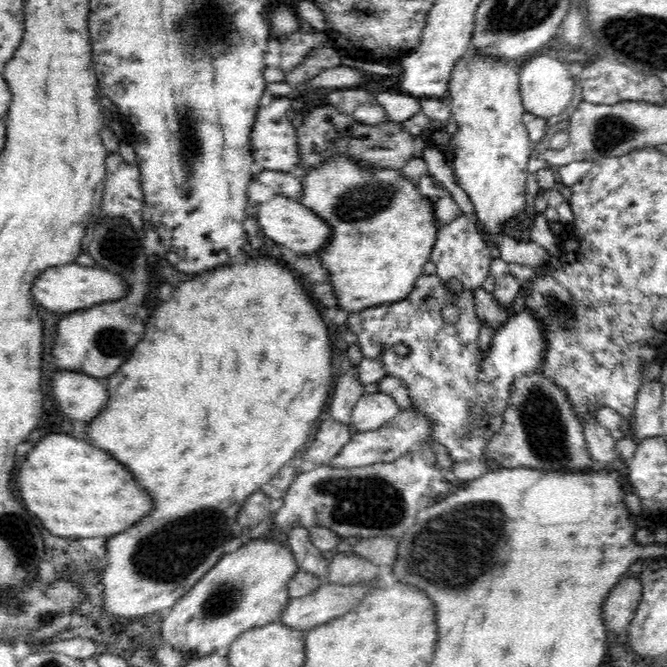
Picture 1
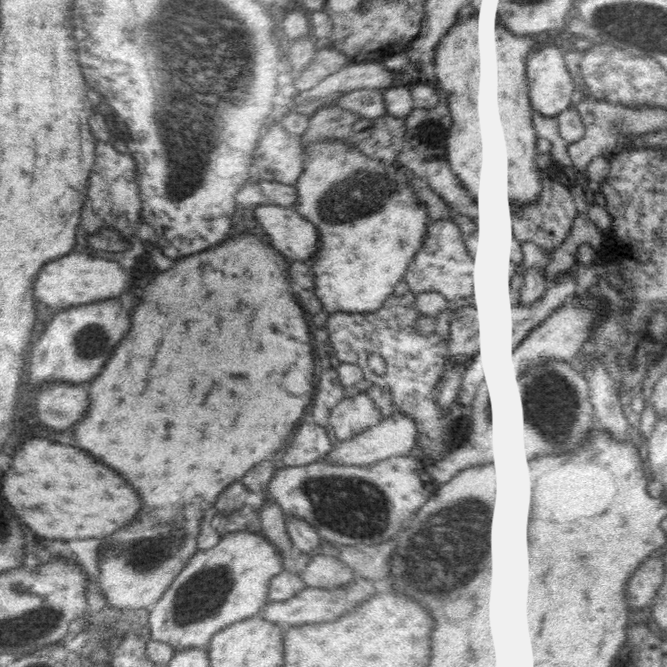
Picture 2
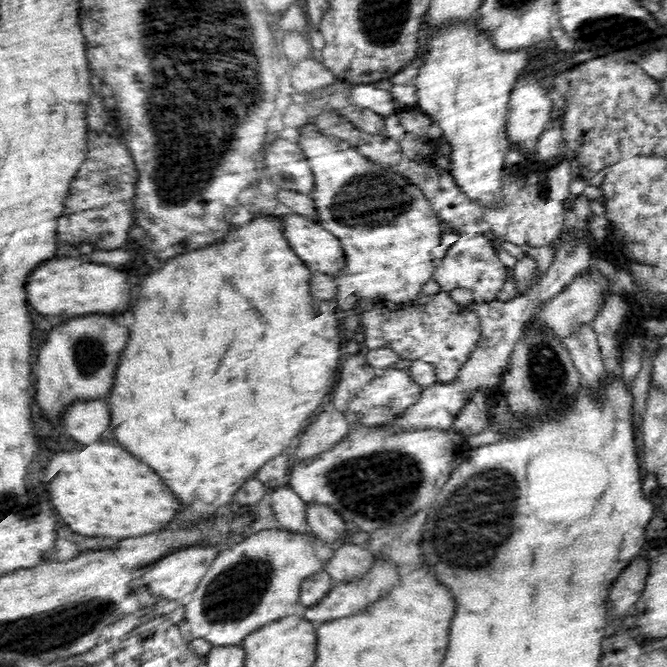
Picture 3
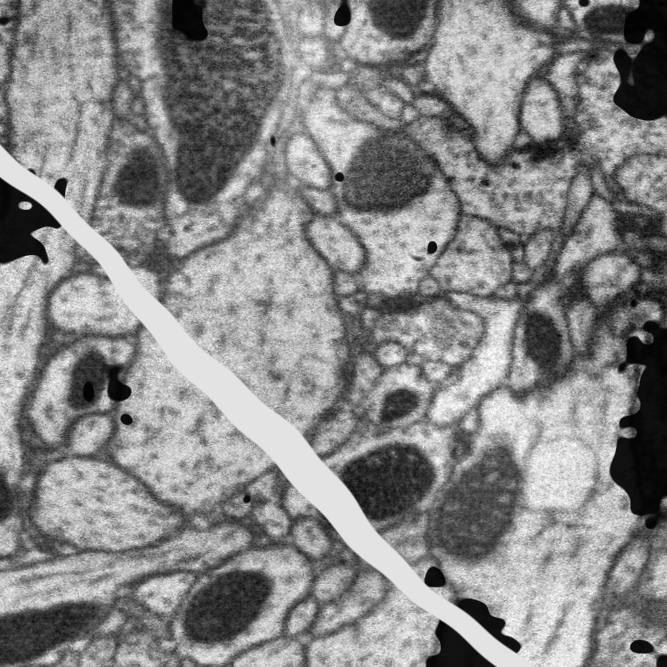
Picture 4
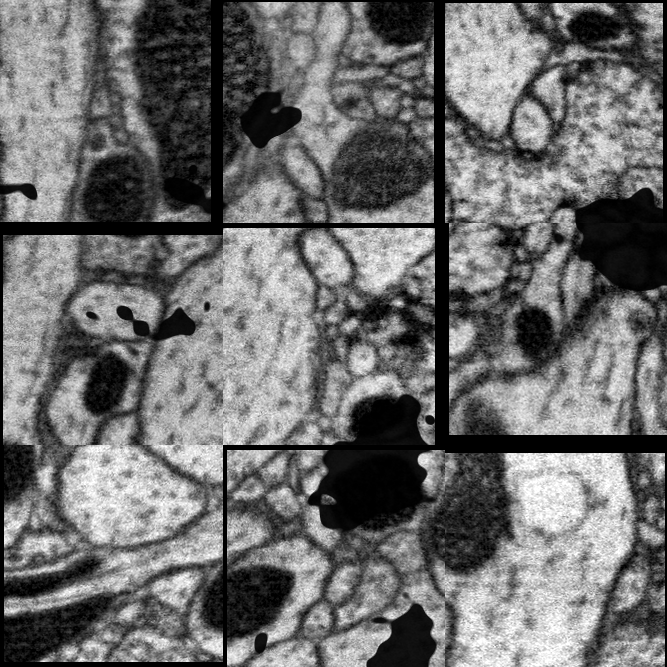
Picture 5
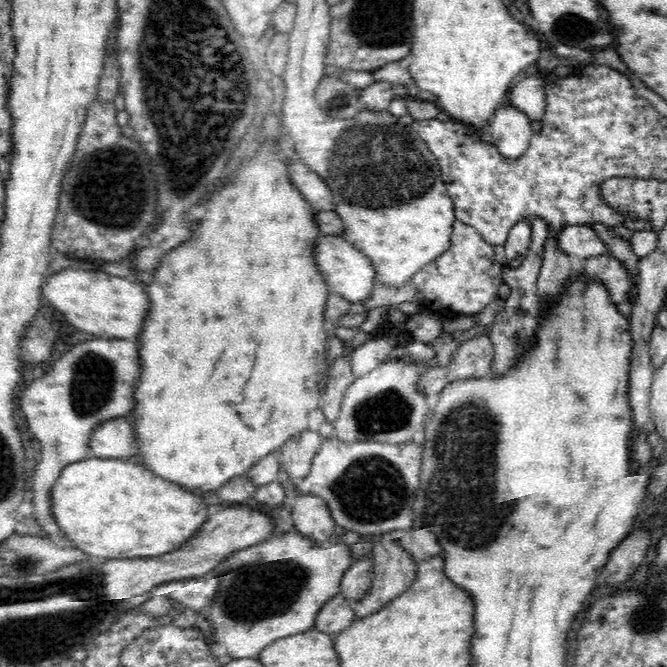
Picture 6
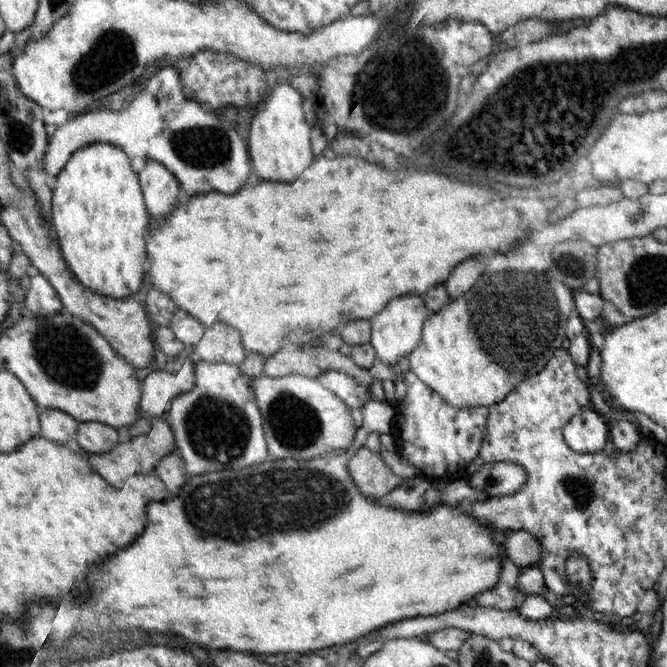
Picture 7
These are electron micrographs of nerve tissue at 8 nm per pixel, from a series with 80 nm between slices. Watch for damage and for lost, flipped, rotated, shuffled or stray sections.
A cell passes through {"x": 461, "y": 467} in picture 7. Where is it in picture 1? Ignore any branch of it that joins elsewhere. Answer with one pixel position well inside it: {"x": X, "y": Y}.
{"x": 459, "y": 250}

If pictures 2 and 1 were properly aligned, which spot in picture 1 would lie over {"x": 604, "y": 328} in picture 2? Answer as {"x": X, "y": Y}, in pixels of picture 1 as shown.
{"x": 575, "y": 331}

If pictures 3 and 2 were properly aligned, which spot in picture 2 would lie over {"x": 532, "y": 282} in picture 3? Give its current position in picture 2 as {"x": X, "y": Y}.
{"x": 543, "y": 287}

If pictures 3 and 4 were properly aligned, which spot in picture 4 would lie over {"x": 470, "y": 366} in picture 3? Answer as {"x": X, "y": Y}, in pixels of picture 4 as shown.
{"x": 472, "y": 363}

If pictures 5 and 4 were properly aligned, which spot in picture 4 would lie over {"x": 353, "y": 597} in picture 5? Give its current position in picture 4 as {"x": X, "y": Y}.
{"x": 343, "y": 597}

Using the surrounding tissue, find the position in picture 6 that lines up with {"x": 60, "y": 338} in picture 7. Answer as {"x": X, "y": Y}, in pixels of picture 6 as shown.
{"x": 251, "y": 587}

